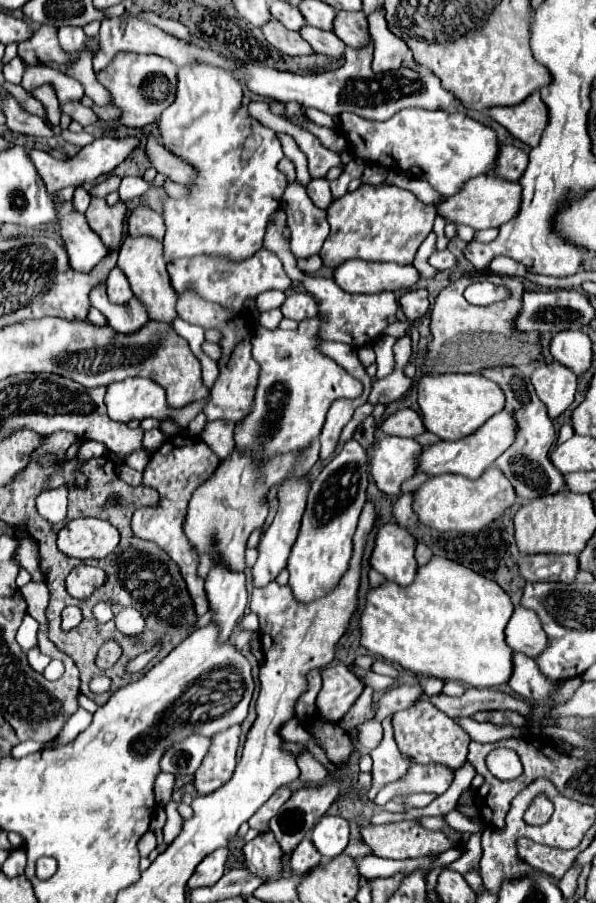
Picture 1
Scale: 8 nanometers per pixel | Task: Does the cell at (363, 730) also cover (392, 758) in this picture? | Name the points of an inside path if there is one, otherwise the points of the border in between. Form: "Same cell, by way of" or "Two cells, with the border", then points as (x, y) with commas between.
Two cells, with the border (369, 754), (371, 751), (376, 749), (378, 745), (380, 745), (382, 739), (384, 738), (384, 728), (382, 727), (382, 722)

